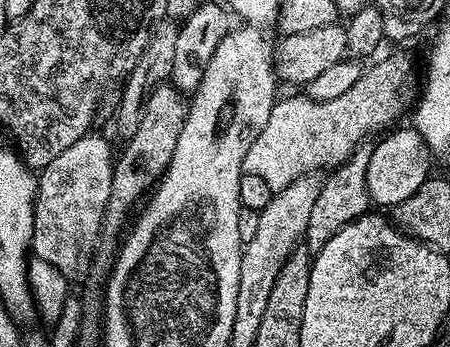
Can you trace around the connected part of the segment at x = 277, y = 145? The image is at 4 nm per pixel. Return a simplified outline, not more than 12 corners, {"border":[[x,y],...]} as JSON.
{"border":[[406,55],[332,101],[279,98],[244,157],[276,192],[339,167],[415,99]]}

